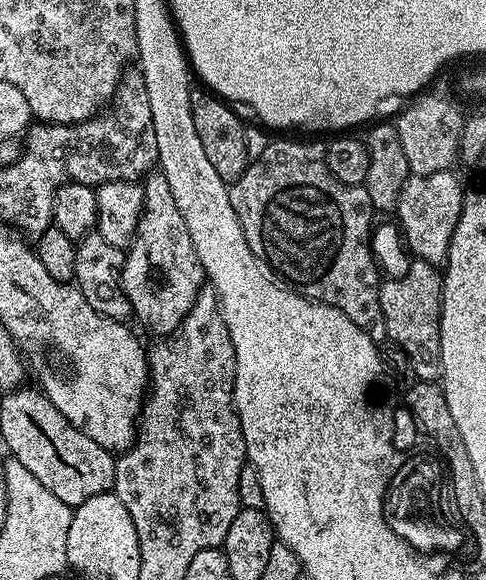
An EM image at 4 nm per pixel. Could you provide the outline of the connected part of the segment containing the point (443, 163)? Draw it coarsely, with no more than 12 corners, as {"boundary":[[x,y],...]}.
{"boundary":[[423,93],[396,118],[414,176],[458,162],[464,114]]}

